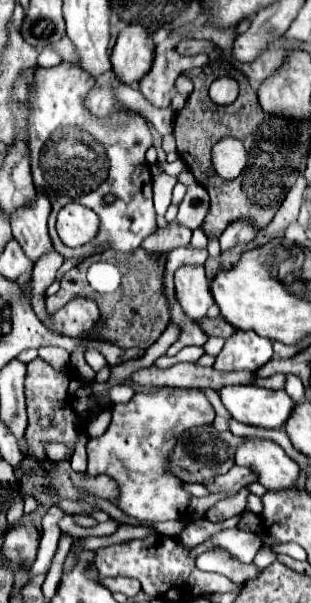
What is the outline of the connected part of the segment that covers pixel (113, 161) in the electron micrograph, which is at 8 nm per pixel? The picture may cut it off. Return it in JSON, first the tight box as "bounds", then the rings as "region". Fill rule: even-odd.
{"bounds":[30,62,156,260],"region":[[[62,62],[54,68],[38,68],[36,72],[36,90],[30,98],[30,150],[32,150],[32,178],[34,178],[34,186],[36,190],[48,194],[50,202],[52,202],[52,214],[48,218],[48,230],[50,230],[50,238],[54,248],[68,260],[68,258],[76,258],[88,250],[92,250],[96,244],[100,242],[112,242],[114,250],[120,252],[132,252],[136,250],[142,240],[152,234],[152,230],[156,230],[156,220],[154,220],[154,204],[152,204],[152,174],[150,174],[150,166],[144,158],[146,150],[152,146],[152,134],[148,128],[148,122],[140,116],[140,114],[132,114],[128,108],[112,114],[110,118],[106,118],[104,122],[98,122],[84,106],[84,100],[88,96],[88,92],[96,86],[96,80],[92,78],[92,74],[88,74],[86,70],[82,70],[76,64],[68,64]],[[104,194],[116,194],[116,202],[106,206],[102,202]],[[70,202],[78,202],[86,208],[90,208],[92,212],[96,212],[100,224],[98,224],[98,234],[94,236],[94,240],[90,240],[88,244],[82,244],[78,248],[70,248],[66,246],[60,236],[56,234],[56,214],[64,204]]]}

